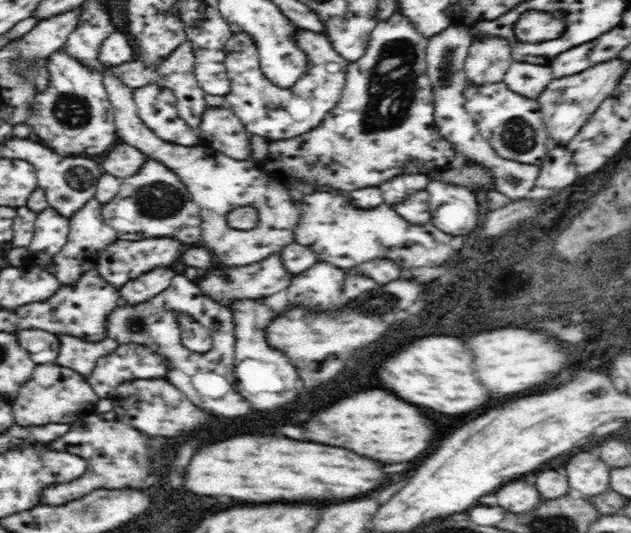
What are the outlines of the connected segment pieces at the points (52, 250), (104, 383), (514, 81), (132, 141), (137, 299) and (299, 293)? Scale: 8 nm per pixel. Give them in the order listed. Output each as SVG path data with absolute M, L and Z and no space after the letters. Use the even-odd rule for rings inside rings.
M48 206L37 214L34 236L30 243L30 255L36 256L40 267L52 264L55 254L58 254L67 242L69 219Z
M122 343L108 356L98 358L96 370L92 372L91 378L88 377L88 383L92 386L94 392L100 398L112 398L116 396L116 388L126 382L126 380L137 380L138 378L167 378L169 372L169 362L160 354L153 354L146 345L138 343Z
M512 62L504 76L504 82L510 86L510 90L532 99L538 98L538 94L544 92L544 86L548 86L550 80L552 80L550 68L526 62Z
M110 65L105 66L101 75L109 101L114 107L114 124L120 138L119 142L134 146L148 158L162 162L181 178L192 200L200 209L202 219L200 245L204 244L206 248L212 250L212 254L218 258L216 262L222 262L224 266L248 266L264 260L267 256L282 252L282 248L288 244L296 243L294 228L300 222L301 210L294 203L294 197L290 195L288 188L277 181L270 182L273 179L253 161L234 160L210 148L182 146L158 138L158 135L155 135L154 131L138 117L134 89L122 82L114 71L110 71ZM248 205L254 205L254 208L258 209L256 228L238 230L228 226L226 222L228 212Z
M156 268L156 270L148 272L148 274L144 274L142 278L128 280L122 288L119 288L121 302L125 304L146 302L146 300L154 298L156 294L160 294L162 290L168 289L172 278L174 278L172 270Z
M318 261L293 276L286 288L288 304L302 304L305 310L326 312L343 308L347 300L343 297L345 272L326 261Z

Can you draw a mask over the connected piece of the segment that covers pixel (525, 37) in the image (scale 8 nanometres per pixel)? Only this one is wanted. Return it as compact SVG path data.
M540 10L524 12L514 26L514 34L520 42L554 40L554 38L560 38L564 30L566 30L566 24L560 18Z

